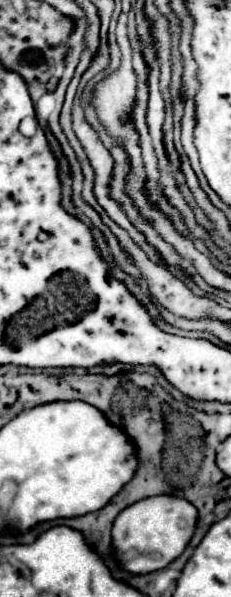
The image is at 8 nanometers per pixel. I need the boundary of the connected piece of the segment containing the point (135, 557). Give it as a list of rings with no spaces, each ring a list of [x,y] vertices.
[[[177,496],[145,498],[145,502],[135,502],[133,506],[125,508],[113,522],[111,540],[113,540],[113,548],[115,548],[115,554],[117,554],[117,560],[131,574],[149,574],[149,572],[167,568],[185,550],[187,542],[193,536],[195,522],[197,522],[197,510],[193,510],[193,506],[189,506],[189,502],[185,502],[183,498],[177,498]]]

